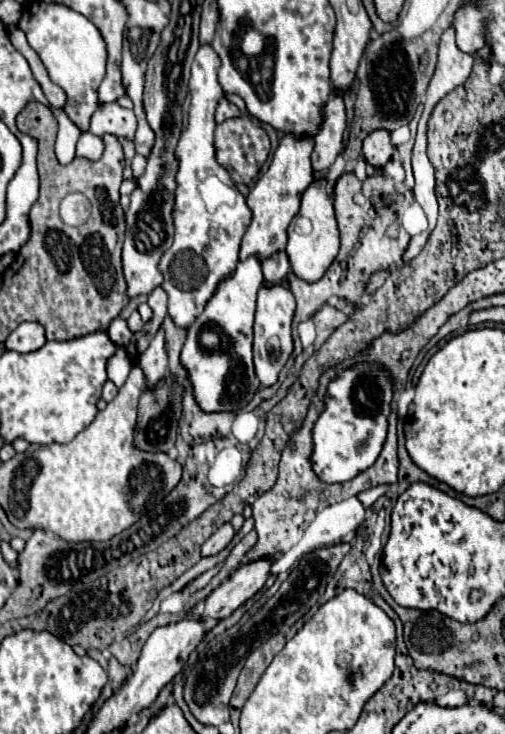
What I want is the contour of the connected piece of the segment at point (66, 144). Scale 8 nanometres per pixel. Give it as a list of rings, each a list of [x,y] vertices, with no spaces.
[[[49,106],[49,110],[53,112],[53,116],[59,122],[59,134],[57,134],[57,144],[55,144],[57,160],[61,164],[69,164],[75,158],[75,144],[77,144],[77,138],[81,136],[81,130],[65,116],[65,112],[61,108]]]

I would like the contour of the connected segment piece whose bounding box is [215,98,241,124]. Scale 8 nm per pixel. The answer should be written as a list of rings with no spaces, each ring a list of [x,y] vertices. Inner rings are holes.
[[[225,98],[219,102],[217,114],[215,114],[217,124],[221,124],[221,122],[225,122],[225,120],[229,120],[229,118],[239,118],[239,116],[241,116],[241,112],[239,112],[239,108],[237,108],[235,104],[231,104],[231,102],[225,100]]]

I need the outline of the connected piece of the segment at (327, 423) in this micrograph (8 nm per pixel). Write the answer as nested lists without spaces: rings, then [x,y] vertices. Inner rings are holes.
[[[355,364],[329,384],[325,410],[313,428],[313,470],[323,482],[347,482],[367,470],[379,456],[387,436],[393,382],[381,366]]]

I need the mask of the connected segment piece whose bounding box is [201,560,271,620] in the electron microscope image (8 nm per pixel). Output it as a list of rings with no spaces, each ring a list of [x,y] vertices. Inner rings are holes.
[[[259,560],[249,562],[237,568],[225,584],[213,590],[205,600],[205,610],[201,614],[203,620],[223,620],[231,616],[241,604],[245,604],[257,590],[263,588],[269,576],[271,562]]]

